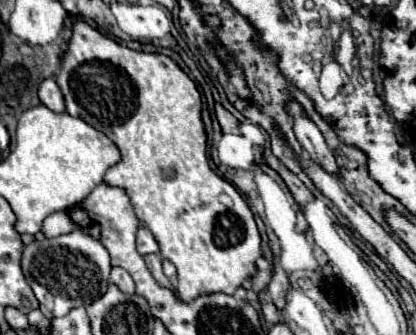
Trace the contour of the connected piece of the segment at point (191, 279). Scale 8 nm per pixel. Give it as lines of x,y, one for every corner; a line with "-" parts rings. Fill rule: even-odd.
75,22
57,84
65,96
67,112
103,132
121,150
121,162
107,170
103,182
127,190
137,218
145,222
157,238
161,256
171,260
177,268
179,298
189,302
199,294
235,294
235,290
257,270
255,262
263,256
261,234
245,198
209,168
201,96
193,80
169,56
131,50
103,36
87,22
-
219,194
233,198
233,224
219,224
227,214
227,208
219,202

